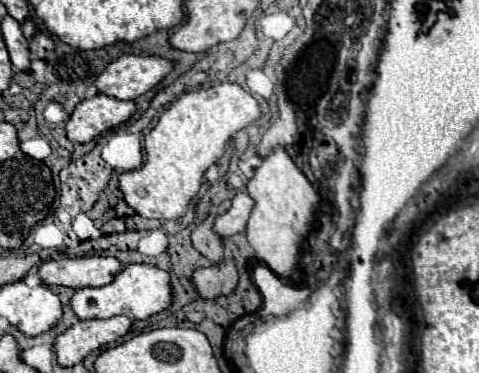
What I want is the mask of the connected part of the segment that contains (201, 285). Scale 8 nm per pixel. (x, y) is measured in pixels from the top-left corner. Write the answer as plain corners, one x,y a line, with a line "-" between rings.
227,259
223,263
215,263
211,267
197,269
193,273
195,289
201,297
219,297
219,295
229,295
233,287
237,287
237,267
235,259

